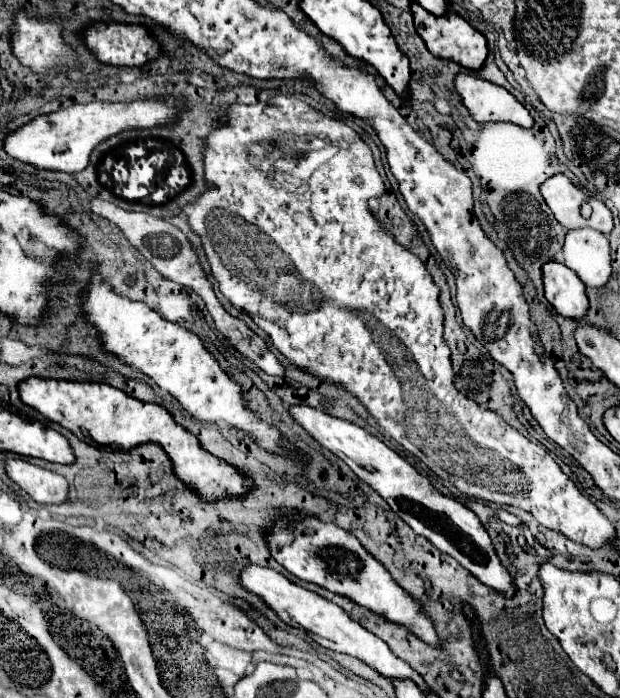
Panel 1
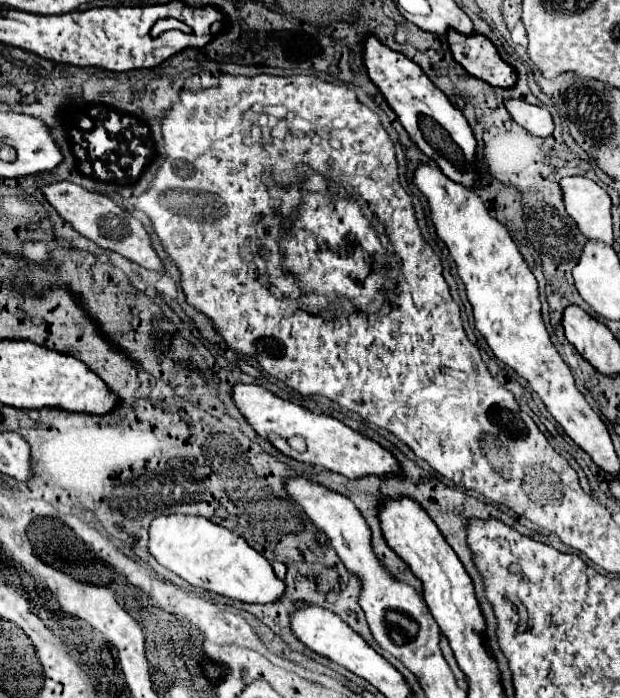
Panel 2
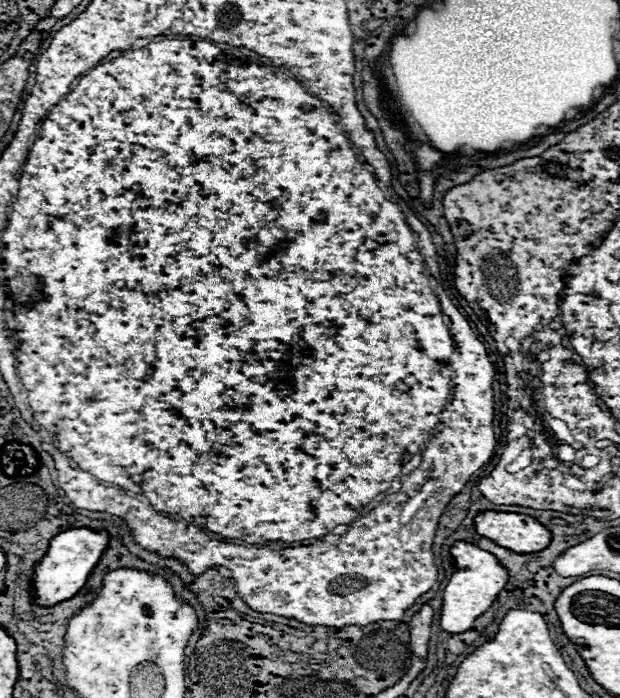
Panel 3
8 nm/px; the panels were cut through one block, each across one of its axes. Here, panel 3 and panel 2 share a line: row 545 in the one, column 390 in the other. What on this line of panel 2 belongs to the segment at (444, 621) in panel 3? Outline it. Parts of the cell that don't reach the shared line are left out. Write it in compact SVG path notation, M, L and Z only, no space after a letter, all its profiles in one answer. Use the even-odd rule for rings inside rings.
M236 384L236 386L232 386L232 400L234 400L236 408L240 410L240 414L246 418L246 422L256 430L258 436L266 438L278 452L282 452L298 462L322 466L322 468L338 472L346 478L358 478L358 476L368 476L368 474L378 474L378 476L394 474L400 468L396 458L386 448L382 448L378 442L354 432L352 428L338 422L336 418L330 418L324 414L314 414L294 402L282 400L262 386ZM294 436L304 438L304 444L306 444L304 450L292 448L290 440Z

